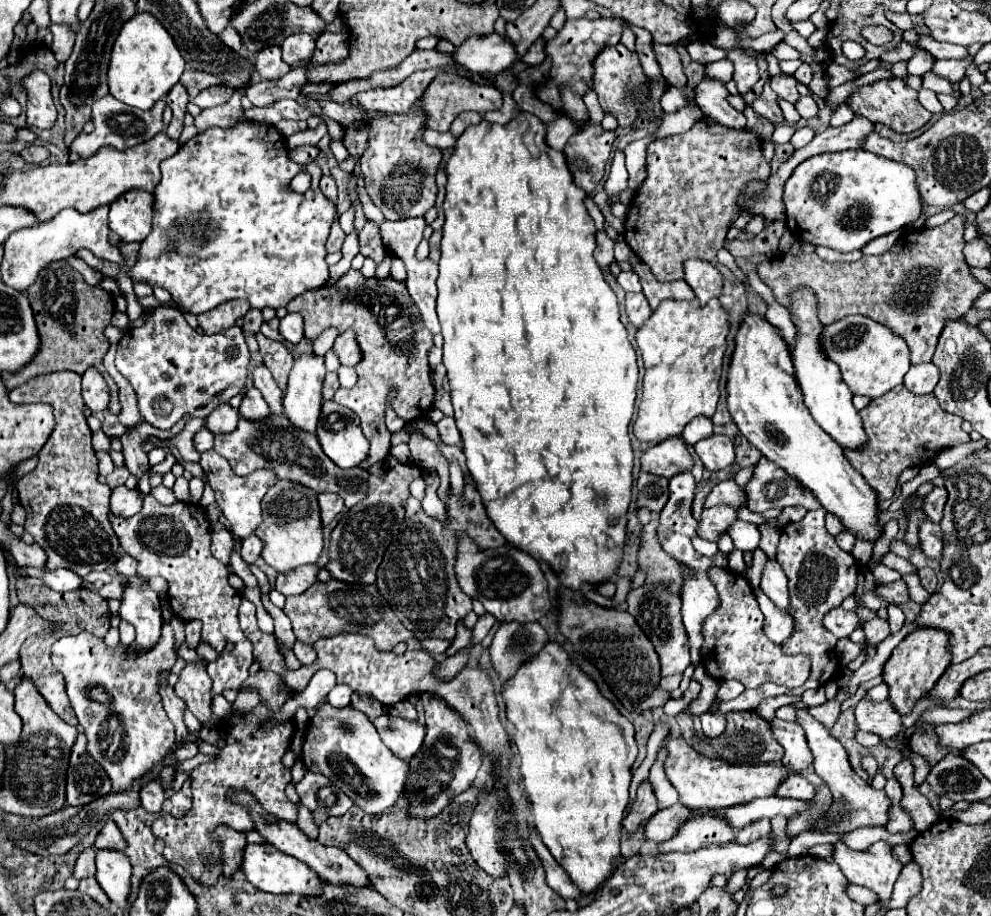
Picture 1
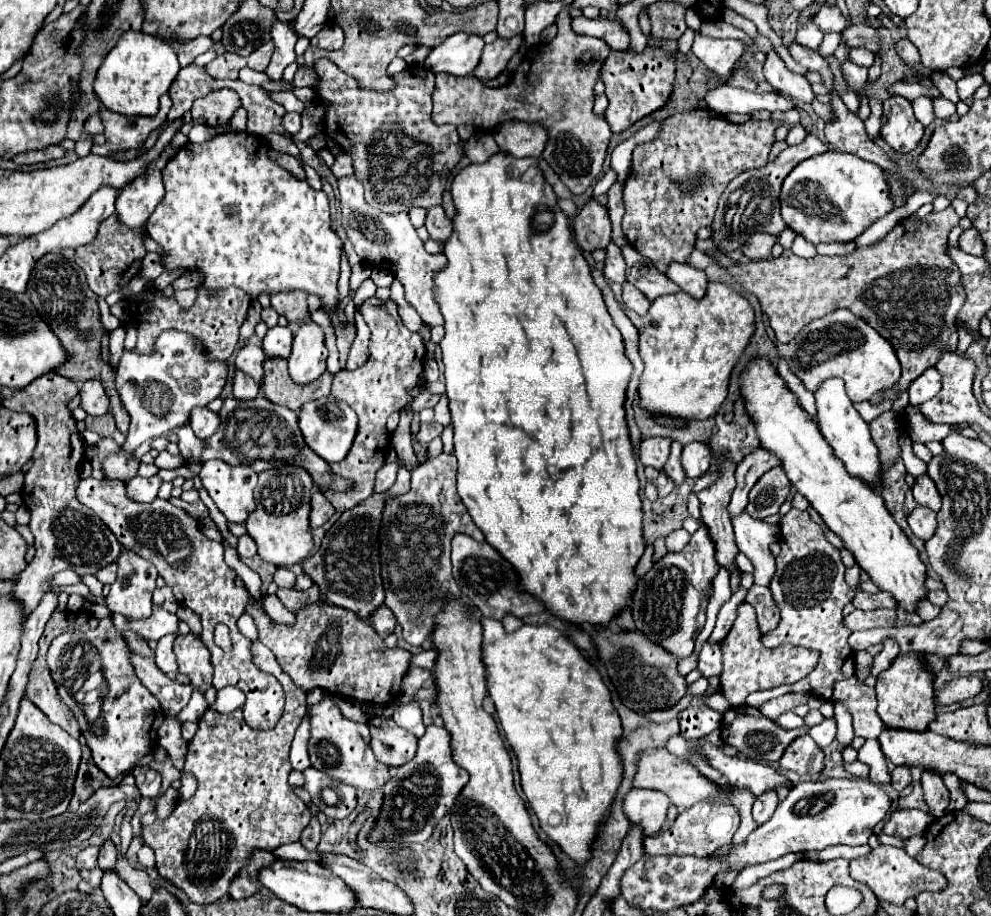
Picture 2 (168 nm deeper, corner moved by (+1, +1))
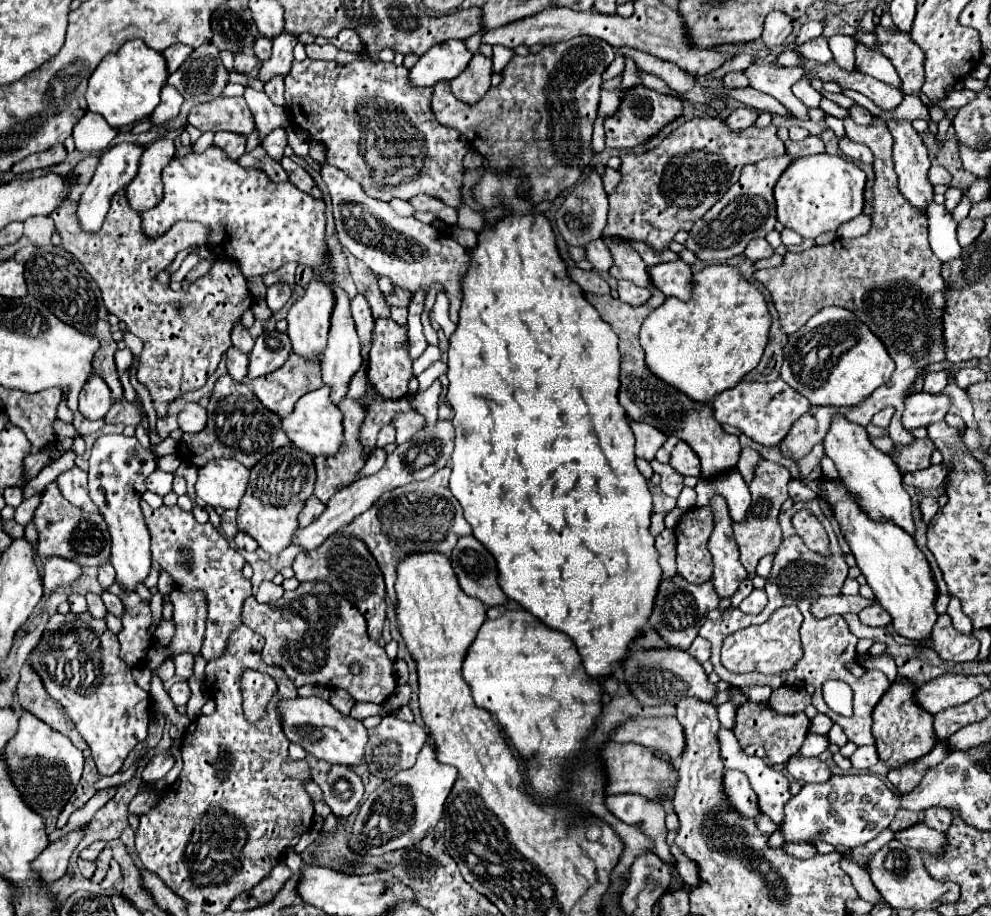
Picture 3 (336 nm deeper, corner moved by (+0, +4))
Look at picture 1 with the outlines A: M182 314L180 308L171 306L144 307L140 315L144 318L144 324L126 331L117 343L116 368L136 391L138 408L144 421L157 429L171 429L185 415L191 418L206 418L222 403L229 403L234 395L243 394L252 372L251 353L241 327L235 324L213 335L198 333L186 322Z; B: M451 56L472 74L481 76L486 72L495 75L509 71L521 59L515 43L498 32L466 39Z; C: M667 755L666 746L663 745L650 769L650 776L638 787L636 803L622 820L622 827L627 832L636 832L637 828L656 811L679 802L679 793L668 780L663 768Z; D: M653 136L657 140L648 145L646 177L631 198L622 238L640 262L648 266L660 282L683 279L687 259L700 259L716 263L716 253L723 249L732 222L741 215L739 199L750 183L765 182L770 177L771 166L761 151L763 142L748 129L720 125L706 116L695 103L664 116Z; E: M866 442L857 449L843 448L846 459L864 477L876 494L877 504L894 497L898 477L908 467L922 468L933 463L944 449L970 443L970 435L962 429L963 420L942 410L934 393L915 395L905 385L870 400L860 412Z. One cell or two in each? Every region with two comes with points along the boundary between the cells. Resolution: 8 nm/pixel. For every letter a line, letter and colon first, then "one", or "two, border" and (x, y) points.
A: one
B: one
C: two, border (648, 779), (657, 798), (657, 807), (659, 809)
D: two, border (703, 117), (684, 132), (657, 138)
E: one

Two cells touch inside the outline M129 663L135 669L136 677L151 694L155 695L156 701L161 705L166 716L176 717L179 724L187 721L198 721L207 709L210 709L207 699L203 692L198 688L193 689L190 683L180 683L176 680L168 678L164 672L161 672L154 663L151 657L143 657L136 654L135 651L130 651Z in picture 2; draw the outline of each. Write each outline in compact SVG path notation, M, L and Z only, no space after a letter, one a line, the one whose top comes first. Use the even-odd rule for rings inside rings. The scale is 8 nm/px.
M130 651L129 663L135 669L136 677L161 705L166 716L176 717L187 706L193 687L180 683L161 672L151 657L143 657Z
M195 688L192 690L191 699L189 699L187 706L177 714L177 722L183 724L189 720L198 721L207 709L210 709L210 704L205 699L204 693Z

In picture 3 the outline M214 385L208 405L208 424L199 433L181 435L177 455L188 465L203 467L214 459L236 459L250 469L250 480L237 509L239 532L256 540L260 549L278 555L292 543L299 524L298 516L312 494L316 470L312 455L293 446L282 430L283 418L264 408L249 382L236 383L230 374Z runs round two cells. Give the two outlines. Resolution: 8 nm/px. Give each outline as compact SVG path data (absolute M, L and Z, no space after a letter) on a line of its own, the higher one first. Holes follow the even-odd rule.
M227 374L220 377L215 384L207 408L207 426L199 433L181 435L177 455L180 455L182 462L200 468L214 459L236 459L251 470L266 455L280 448L293 446L282 430L283 418L263 407L249 382L236 383L236 380L232 380L230 374Z
M283 447L266 455L250 471L248 488L237 509L239 532L250 535L270 555L282 553L298 531L298 516L313 494L316 478L312 455L299 447Z

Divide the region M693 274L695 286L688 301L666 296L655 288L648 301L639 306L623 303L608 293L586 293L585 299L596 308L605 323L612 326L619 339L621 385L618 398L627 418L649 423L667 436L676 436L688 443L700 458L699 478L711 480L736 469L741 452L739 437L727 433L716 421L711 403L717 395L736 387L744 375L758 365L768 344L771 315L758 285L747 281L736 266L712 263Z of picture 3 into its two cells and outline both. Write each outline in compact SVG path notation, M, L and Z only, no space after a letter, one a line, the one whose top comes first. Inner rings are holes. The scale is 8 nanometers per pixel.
M712 263L693 274L695 286L690 300L681 301L677 297L667 296L645 319L639 339L648 372L683 392L692 401L711 406L717 395L736 387L744 375L758 365L768 344L771 315L758 285L747 281L736 266Z
M653 289L646 303L639 306L623 303L620 298L614 299L608 293L586 293L585 299L589 301L600 317L612 326L612 330L619 339L621 353L619 403L626 410L630 421L644 422L653 425L667 436L676 436L677 439L688 443L695 455L700 458L701 472L699 478L711 480L717 476L725 475L737 468L740 459L741 446L738 438L727 433L714 417L713 407L692 401L683 392L675 387L660 381L652 372L648 372L645 365L644 350L639 339L642 324L650 313L660 306L666 295Z

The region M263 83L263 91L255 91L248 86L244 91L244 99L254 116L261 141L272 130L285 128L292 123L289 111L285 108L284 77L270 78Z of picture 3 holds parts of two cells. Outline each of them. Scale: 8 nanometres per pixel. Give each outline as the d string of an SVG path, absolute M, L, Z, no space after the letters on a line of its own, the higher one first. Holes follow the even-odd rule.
M284 77L268 79L264 83L264 93L274 105L285 106L285 83Z
M246 86L244 99L252 116L255 119L255 128L258 129L260 140L264 140L272 130L285 128L292 123L289 111L285 106L274 105L264 91L255 91L252 87Z

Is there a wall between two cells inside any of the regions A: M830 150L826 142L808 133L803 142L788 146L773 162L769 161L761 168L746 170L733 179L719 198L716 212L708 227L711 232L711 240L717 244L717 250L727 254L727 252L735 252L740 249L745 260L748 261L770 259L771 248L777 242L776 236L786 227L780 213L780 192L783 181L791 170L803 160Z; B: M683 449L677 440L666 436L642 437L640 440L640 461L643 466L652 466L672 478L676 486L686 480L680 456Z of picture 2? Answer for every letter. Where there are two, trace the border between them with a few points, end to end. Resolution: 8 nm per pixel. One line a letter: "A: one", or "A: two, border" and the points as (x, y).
A: two, border (775, 237), (771, 233), (766, 232), (754, 233), (742, 245), (741, 249)
B: two, border (672, 440), (666, 460), (661, 468), (662, 470)

